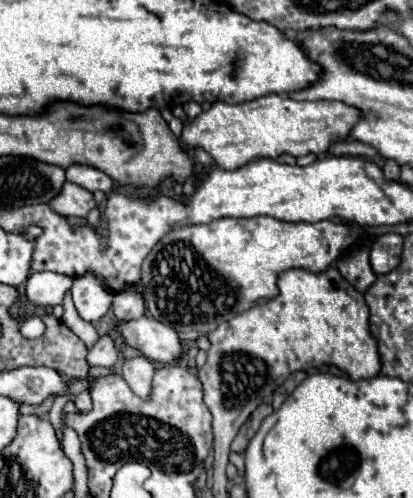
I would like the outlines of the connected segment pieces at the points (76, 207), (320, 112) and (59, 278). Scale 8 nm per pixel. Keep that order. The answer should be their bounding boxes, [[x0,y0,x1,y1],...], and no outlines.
[[50,183,98,219],[171,93,362,169],[26,271,72,305]]

